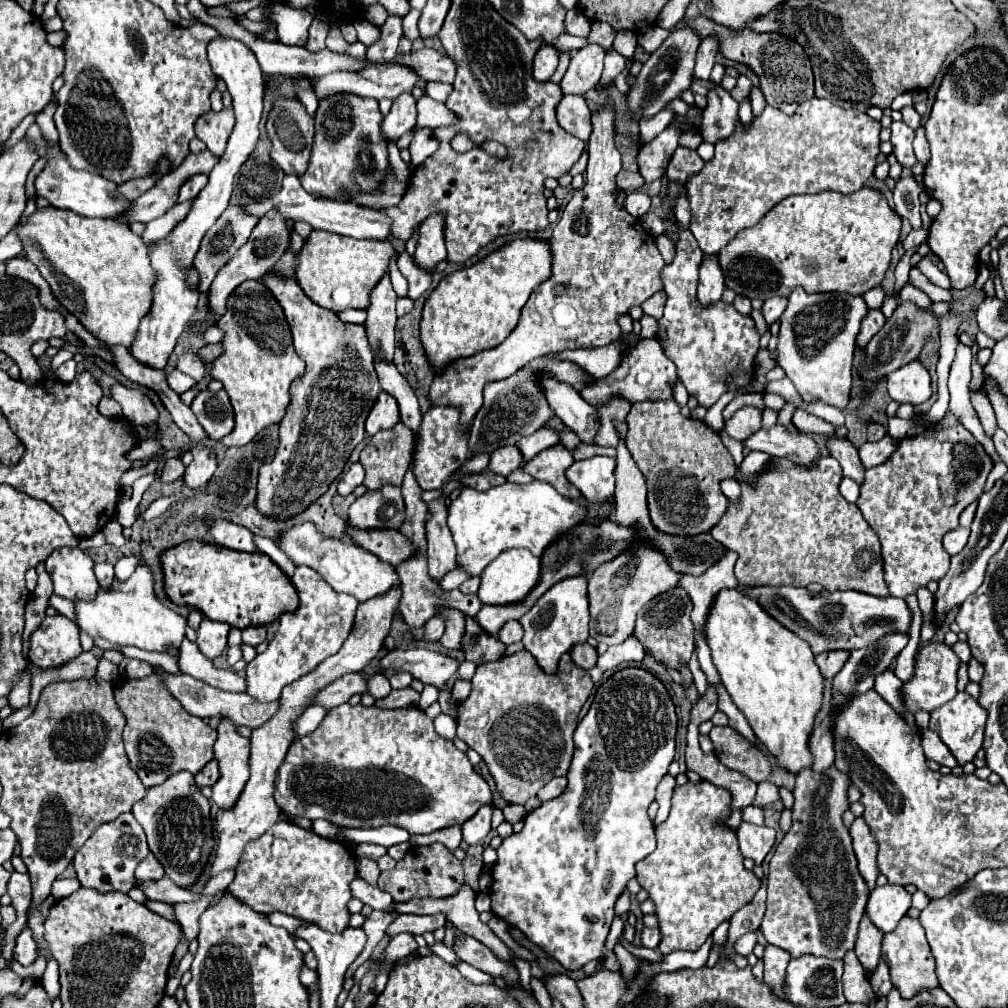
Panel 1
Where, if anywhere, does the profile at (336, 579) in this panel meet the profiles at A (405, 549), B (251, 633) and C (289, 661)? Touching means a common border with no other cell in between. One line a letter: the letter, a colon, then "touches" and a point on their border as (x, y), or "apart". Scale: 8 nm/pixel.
A: touches (371, 552)
B: apart
C: touches (328, 582)

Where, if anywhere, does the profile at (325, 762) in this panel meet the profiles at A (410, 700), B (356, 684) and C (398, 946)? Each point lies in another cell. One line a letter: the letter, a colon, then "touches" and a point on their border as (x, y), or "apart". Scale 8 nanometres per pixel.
A: touches (395, 708)
B: touches (338, 706)
C: apart

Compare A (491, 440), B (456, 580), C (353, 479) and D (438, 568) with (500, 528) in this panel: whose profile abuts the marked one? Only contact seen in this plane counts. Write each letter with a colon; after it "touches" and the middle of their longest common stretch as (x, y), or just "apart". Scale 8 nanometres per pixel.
A: apart
B: touches (464, 570)
C: apart
D: touches (452, 538)

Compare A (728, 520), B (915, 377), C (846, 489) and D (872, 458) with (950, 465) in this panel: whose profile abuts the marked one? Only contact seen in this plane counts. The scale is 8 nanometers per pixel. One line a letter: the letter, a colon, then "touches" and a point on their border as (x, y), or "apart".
A: touches (880, 546)
B: apart
C: touches (858, 494)
D: touches (888, 458)

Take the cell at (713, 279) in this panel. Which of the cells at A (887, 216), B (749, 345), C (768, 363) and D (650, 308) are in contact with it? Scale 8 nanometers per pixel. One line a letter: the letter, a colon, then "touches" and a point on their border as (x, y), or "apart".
A: touches (721, 271)
B: touches (697, 285)
C: apart
D: apart

